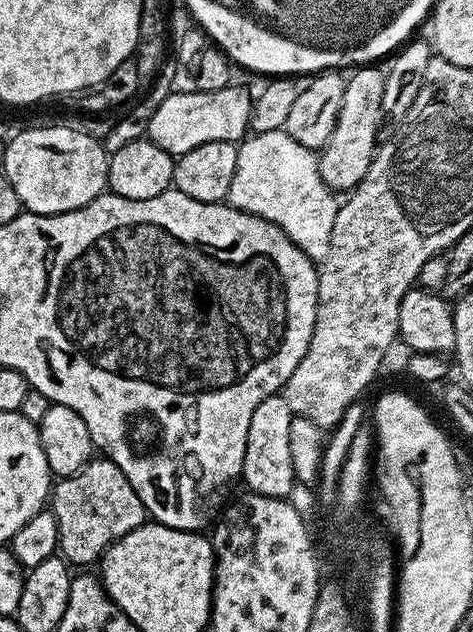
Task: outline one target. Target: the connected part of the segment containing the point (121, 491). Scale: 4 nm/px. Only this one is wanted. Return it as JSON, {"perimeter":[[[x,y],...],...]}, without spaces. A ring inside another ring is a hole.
{"perimeter":[[[92,458],[76,476],[62,477],[50,493],[49,511],[57,518],[58,555],[71,566],[96,563],[111,544],[148,519],[147,508],[129,486],[129,478],[106,458]]]}

